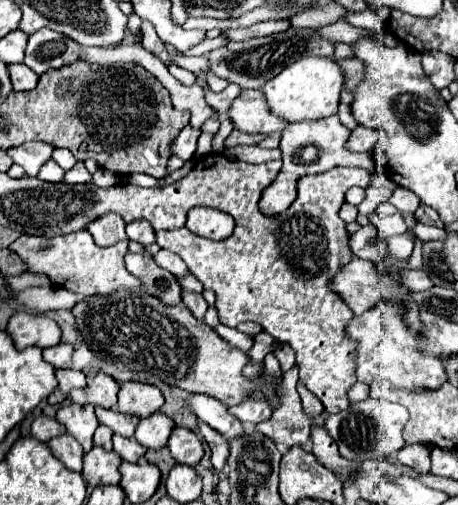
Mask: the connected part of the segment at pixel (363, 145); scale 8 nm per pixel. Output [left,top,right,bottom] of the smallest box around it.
[349,127,381,151]

